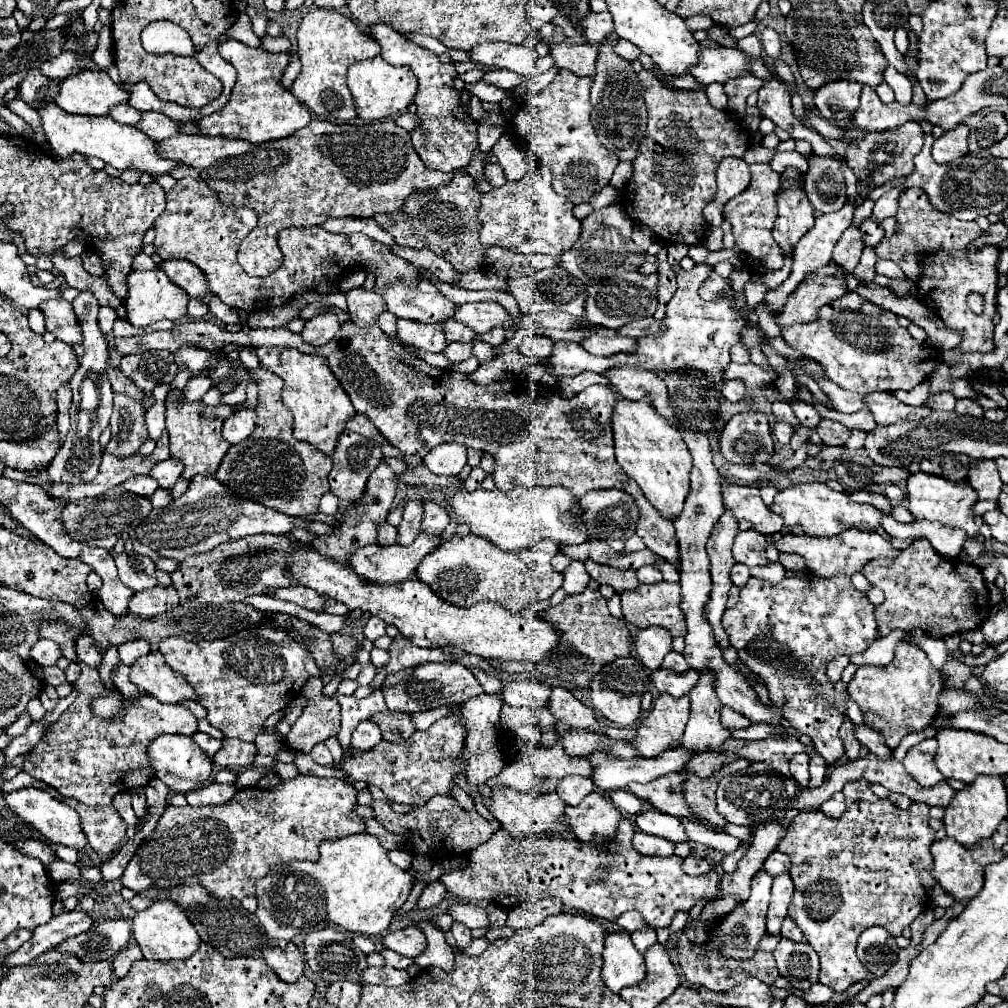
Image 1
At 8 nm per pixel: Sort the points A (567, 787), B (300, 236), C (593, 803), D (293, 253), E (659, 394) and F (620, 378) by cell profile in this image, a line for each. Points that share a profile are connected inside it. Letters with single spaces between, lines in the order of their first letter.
A
B D
C
E F

